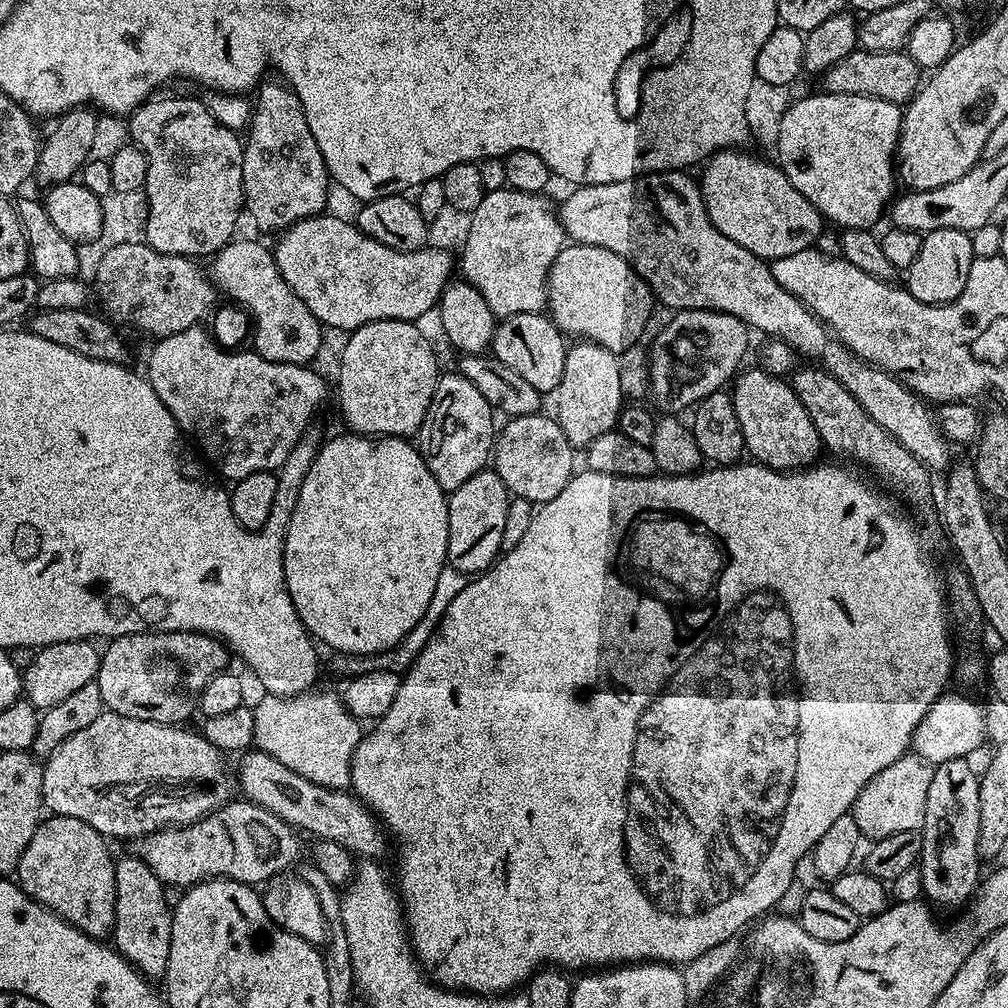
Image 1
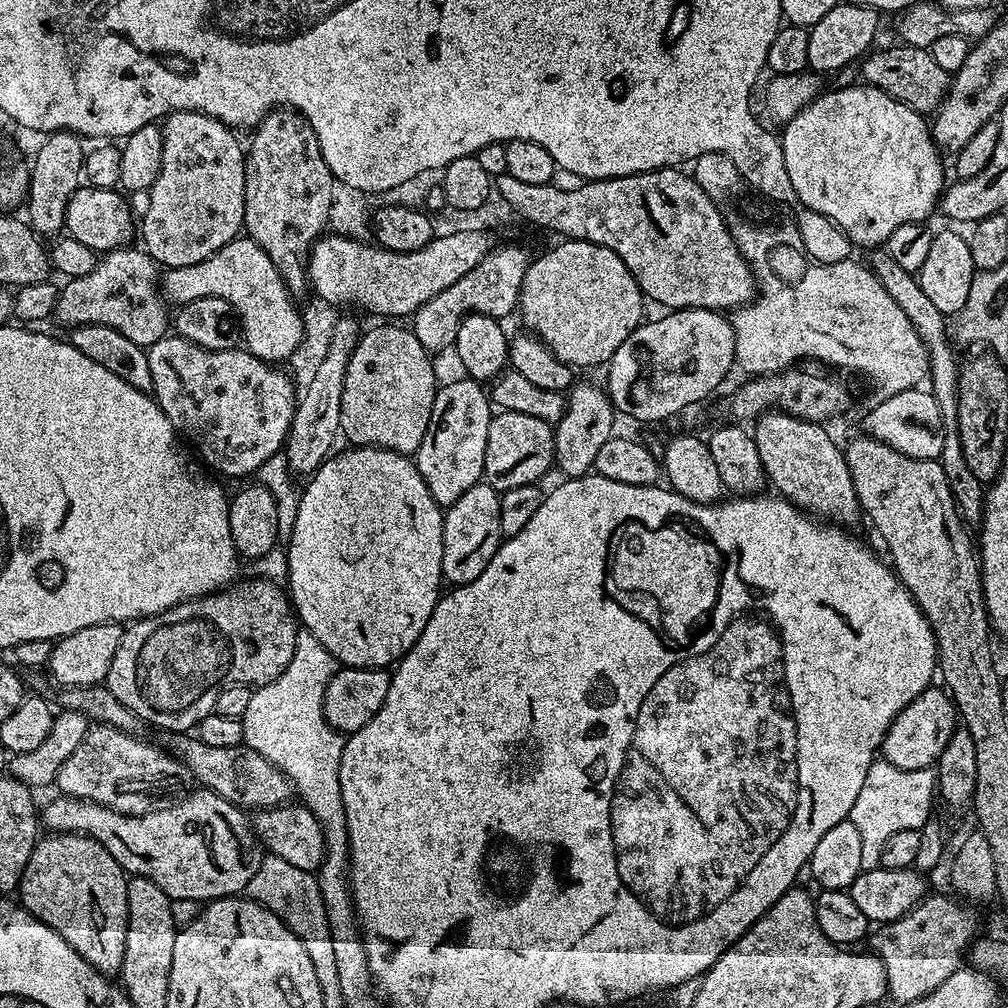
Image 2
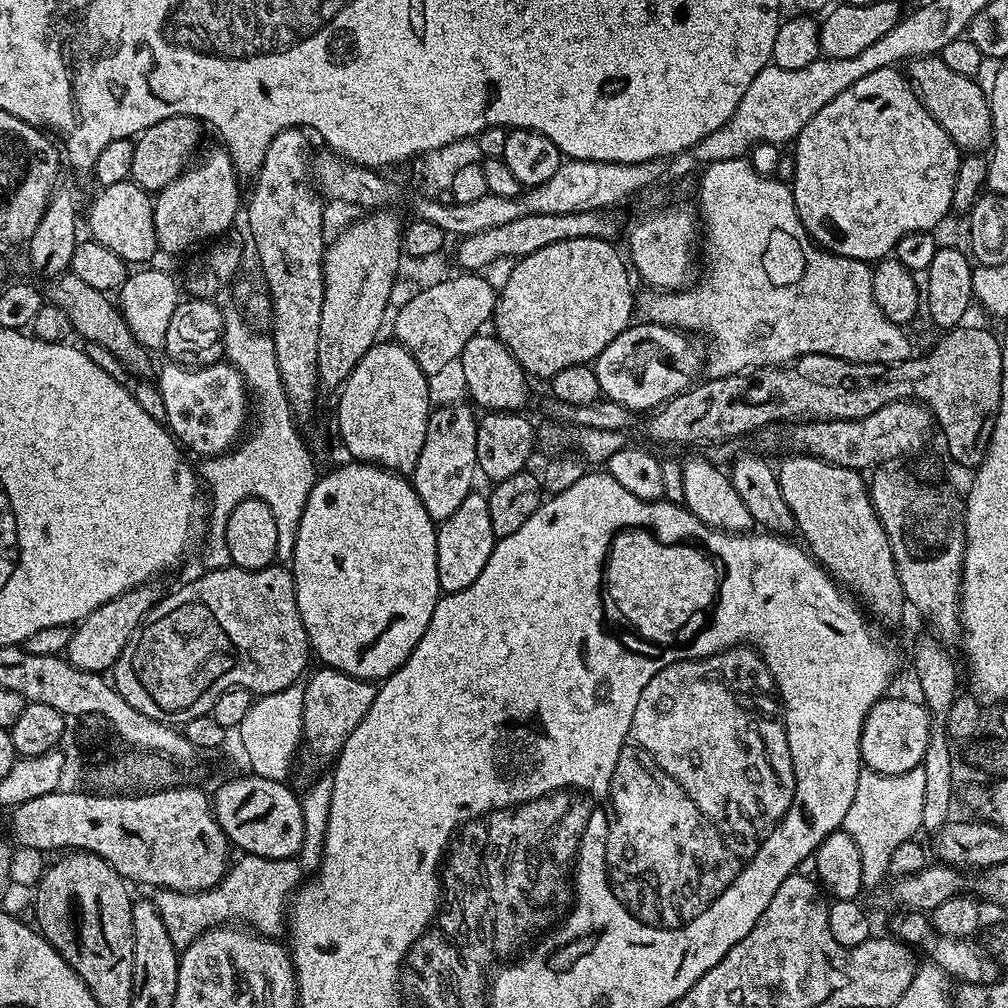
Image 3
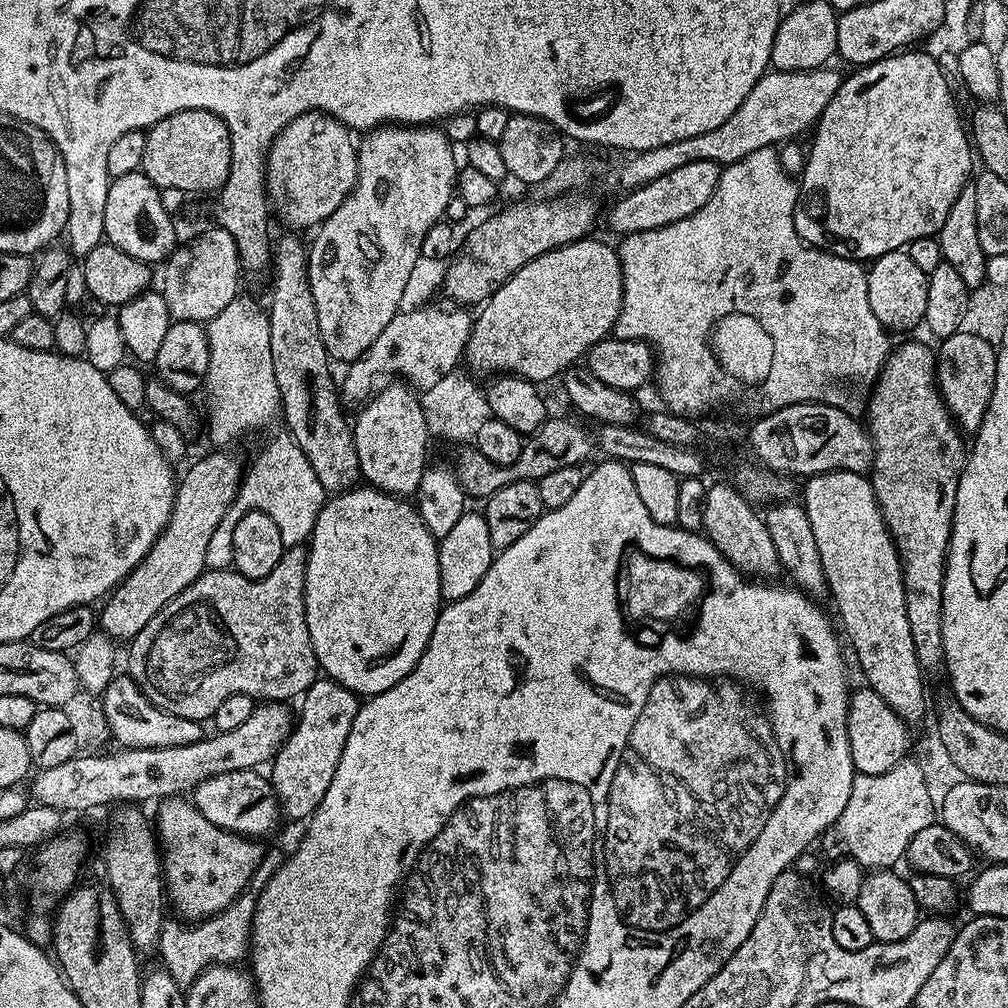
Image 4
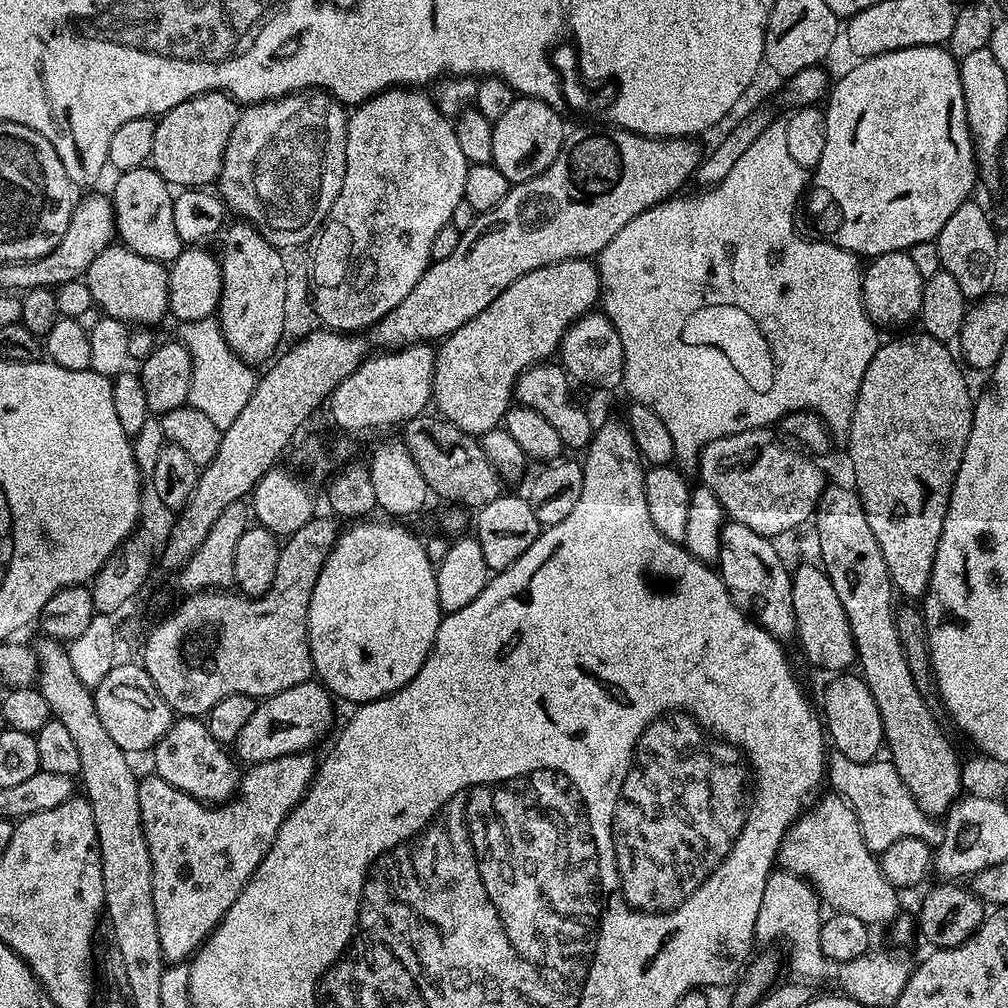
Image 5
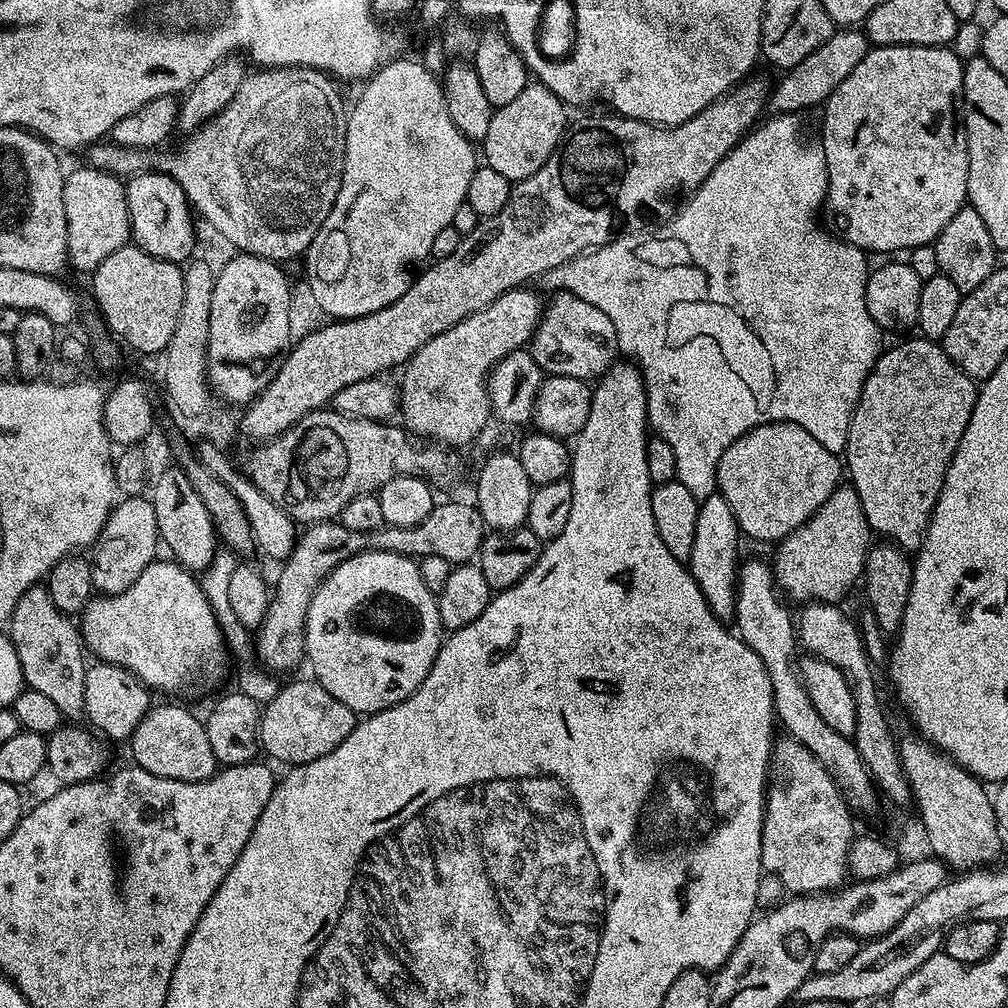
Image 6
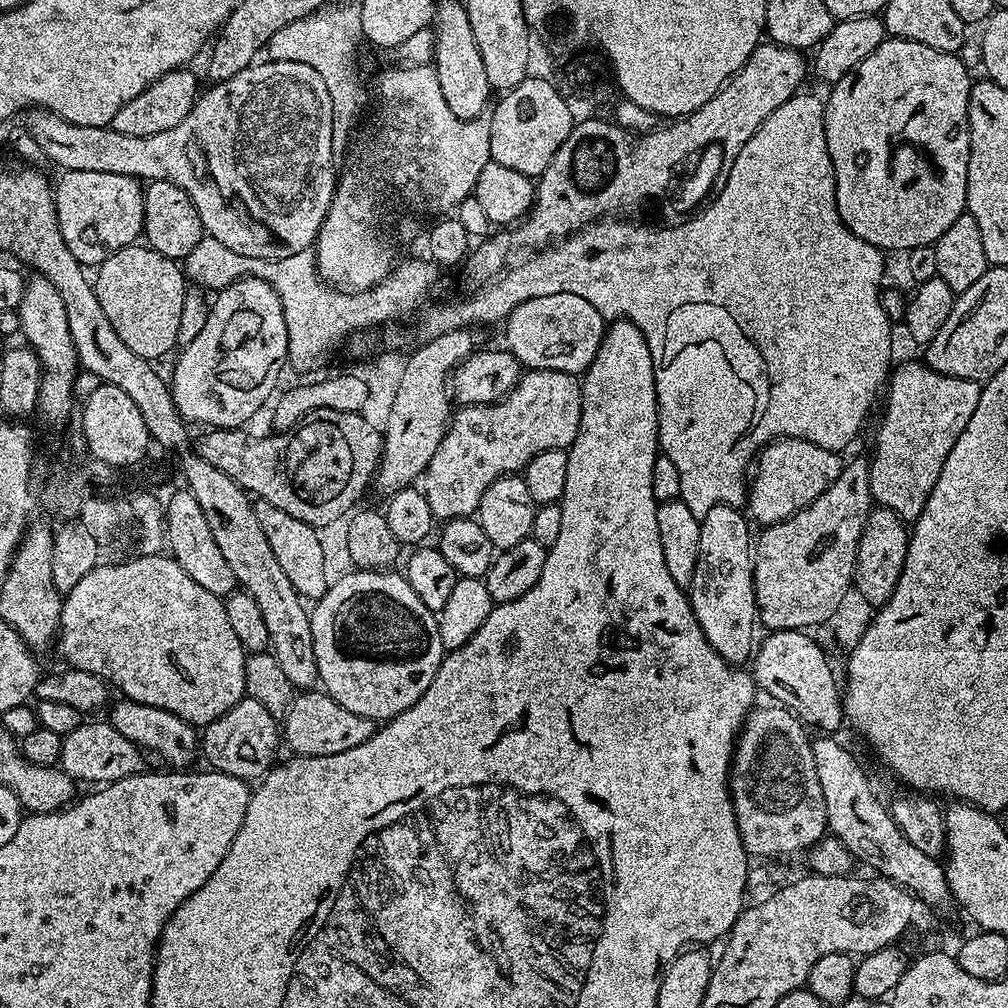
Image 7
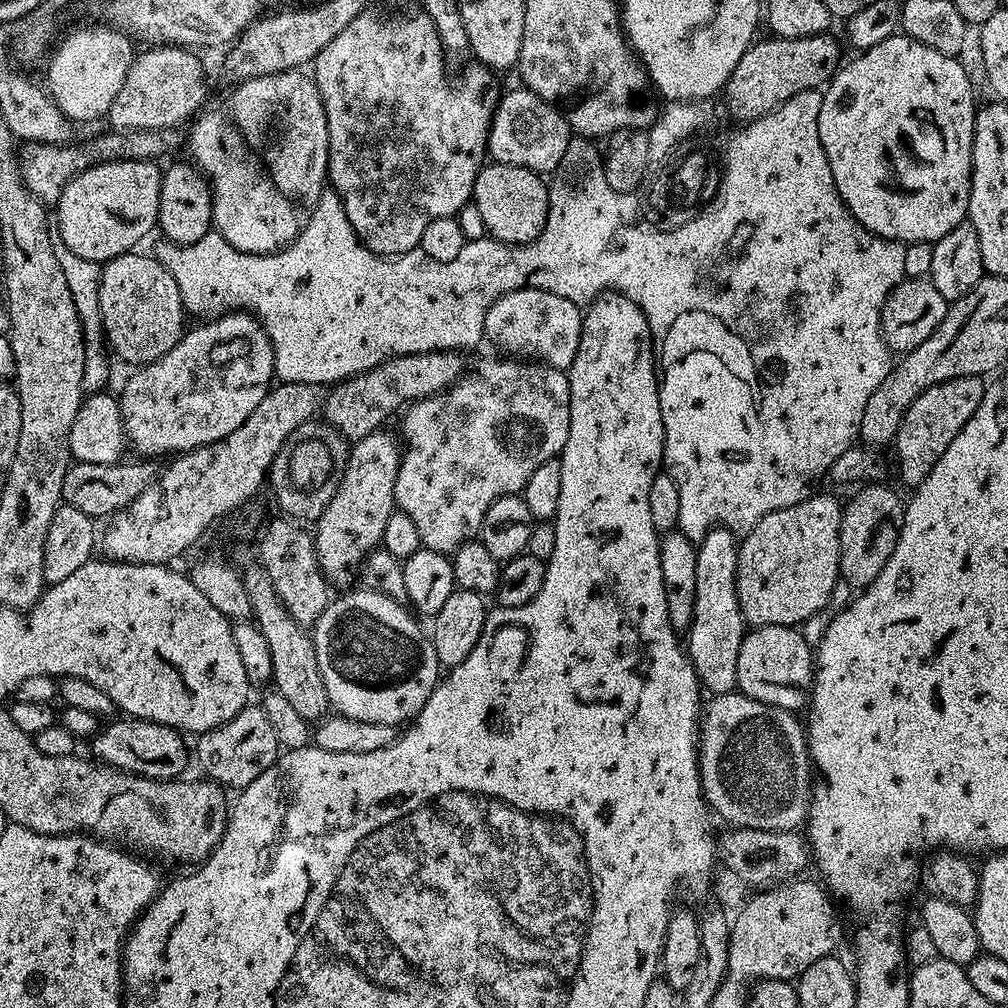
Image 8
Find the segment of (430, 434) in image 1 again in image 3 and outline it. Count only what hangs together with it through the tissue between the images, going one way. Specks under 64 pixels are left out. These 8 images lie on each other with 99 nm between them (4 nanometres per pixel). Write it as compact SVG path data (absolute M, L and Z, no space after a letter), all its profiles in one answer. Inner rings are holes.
M459 402L437 407L428 417L426 442L422 442L422 454L418 454L418 466L414 466L410 479L412 488L418 498L422 498L422 506L426 506L426 514L430 514L433 522L450 518L450 514L454 514L454 510L458 510L462 501L474 491L475 484L472 483L478 480L478 416L471 410L467 403Z

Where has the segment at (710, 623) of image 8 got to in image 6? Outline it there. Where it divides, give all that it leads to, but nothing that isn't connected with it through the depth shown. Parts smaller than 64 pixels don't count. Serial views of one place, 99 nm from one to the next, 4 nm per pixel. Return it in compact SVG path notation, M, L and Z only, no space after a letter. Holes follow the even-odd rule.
M718 492L705 497L701 501L698 523L694 530L691 557L686 564L692 577L698 582L711 612L725 622L731 621L736 611L736 577L740 565L738 538L740 539L740 531L737 520L727 500Z

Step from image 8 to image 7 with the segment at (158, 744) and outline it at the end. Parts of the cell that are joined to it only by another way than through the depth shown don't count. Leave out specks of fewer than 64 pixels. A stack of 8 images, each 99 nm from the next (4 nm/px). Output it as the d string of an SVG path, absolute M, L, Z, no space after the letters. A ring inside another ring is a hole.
M101 719L93 724L82 722L78 730L62 737L59 767L72 777L73 781L85 780L86 783L92 784L88 786L103 786L145 771L144 757L145 753L139 745L128 741L114 726Z

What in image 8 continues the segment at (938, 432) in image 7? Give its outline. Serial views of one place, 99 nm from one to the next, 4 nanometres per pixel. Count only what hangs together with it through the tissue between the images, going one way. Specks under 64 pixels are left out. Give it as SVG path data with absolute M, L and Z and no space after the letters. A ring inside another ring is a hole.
M958 377L941 384L930 386L905 412L897 430L896 456L900 459L900 476L909 486L922 483L926 474L934 470L934 462L946 454L946 446L958 438L958 434L970 422L974 410L984 397L986 384L981 377Z

